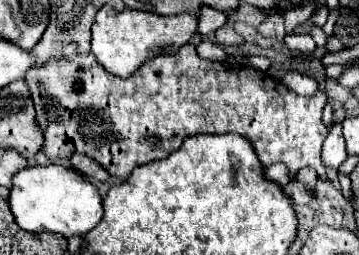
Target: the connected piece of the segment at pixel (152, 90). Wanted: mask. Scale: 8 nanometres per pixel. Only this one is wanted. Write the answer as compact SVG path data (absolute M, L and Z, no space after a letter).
M72 43L66 45L60 59L50 59L40 67L32 67L24 75L24 81L36 107L38 129L44 137L42 151L52 161L70 159L74 153L86 153L112 177L126 179L134 167L168 157L182 145L186 137L192 137L194 133L238 133L254 145L264 167L284 163L290 171L290 177L294 177L298 169L310 167L320 179L326 179L322 165L322 143L328 135L328 129L322 123L322 109L326 105L324 83L320 83L320 89L314 97L300 97L258 69L238 63L232 65L206 61L198 57L196 47L190 43L182 45L174 53L162 51L160 55L154 55L126 79L106 73L92 51L80 53L78 45Z

